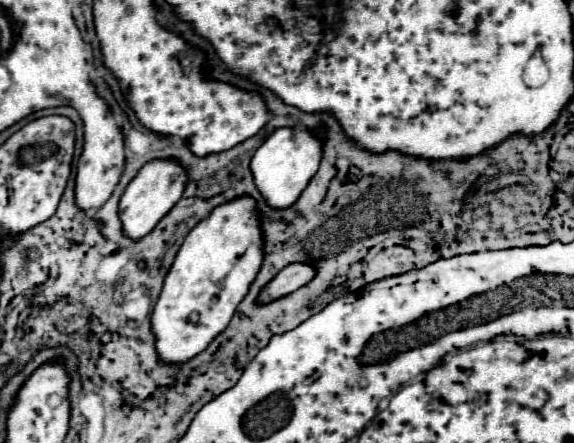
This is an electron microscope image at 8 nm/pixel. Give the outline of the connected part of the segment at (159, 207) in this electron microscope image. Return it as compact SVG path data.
M154 159L150 163L146 163L138 175L130 181L130 185L126 187L122 199L120 199L120 221L122 221L122 233L128 239L142 239L146 237L154 225L162 219L162 215L166 215L166 211L170 211L170 207L174 207L174 203L182 197L182 191L186 187L186 169L182 169L178 163L174 163L172 159Z

